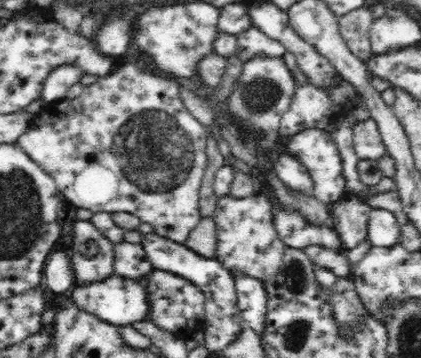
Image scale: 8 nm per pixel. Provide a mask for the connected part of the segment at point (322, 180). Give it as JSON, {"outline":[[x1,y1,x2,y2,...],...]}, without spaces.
{"outline":[[316,128,294,133,293,136,287,138,287,146,285,146,287,155,295,155,308,169,314,185,312,194,325,204,329,213,335,202,339,202,341,198,345,198,345,195,349,194,347,192,349,185,347,185,345,173,343,173,342,158,338,150,339,147,332,139,330,131]]}

